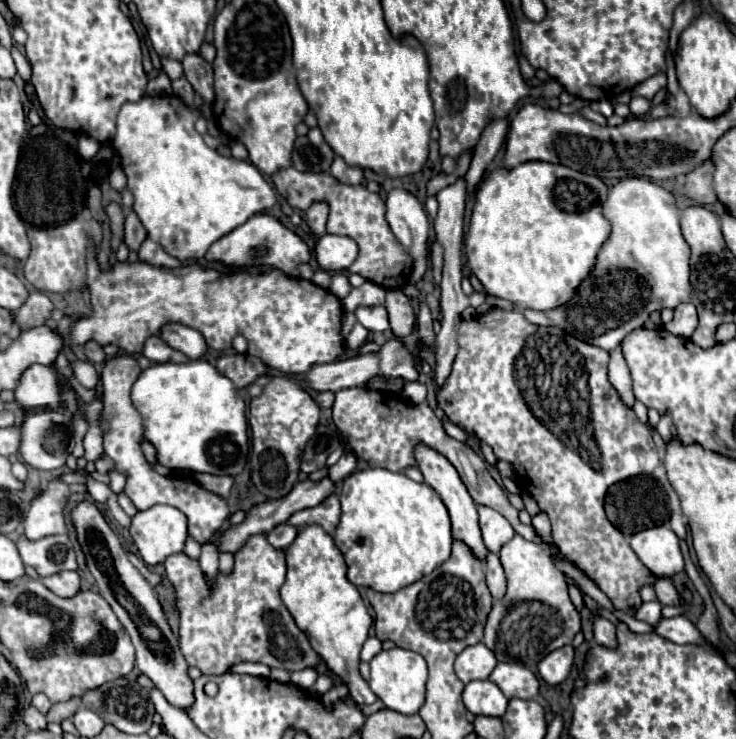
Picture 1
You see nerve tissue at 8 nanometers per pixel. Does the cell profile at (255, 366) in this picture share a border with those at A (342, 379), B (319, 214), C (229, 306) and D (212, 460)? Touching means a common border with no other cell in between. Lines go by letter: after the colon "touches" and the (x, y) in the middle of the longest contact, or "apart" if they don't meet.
A: apart
B: apart
C: touches (261, 360)
D: touches (228, 379)

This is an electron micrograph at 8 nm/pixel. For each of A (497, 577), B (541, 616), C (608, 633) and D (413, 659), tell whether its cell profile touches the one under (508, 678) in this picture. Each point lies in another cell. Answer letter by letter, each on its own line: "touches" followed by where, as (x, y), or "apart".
A: apart
B: touches (517, 663)
C: apart
D: apart

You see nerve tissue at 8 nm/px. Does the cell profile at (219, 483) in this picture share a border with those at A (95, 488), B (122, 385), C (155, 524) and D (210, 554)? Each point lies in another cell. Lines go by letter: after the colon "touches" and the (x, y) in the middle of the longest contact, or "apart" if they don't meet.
A: apart
B: touches (210, 491)
C: apart
D: apart

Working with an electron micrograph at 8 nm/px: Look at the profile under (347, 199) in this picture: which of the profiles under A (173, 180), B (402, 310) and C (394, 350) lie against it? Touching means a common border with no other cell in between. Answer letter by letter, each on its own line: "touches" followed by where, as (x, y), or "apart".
A: touches (273, 187)
B: touches (394, 288)
C: apart

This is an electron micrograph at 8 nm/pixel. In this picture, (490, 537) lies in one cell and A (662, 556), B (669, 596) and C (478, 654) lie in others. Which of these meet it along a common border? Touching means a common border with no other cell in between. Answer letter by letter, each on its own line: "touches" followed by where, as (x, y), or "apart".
A: apart
B: apart
C: apart

